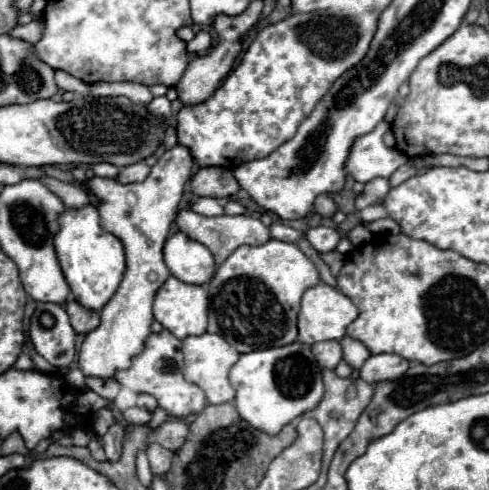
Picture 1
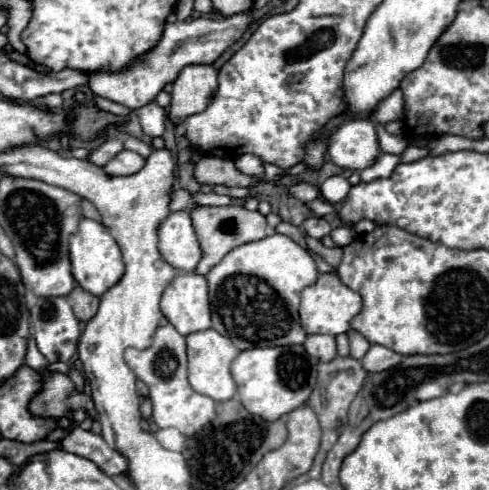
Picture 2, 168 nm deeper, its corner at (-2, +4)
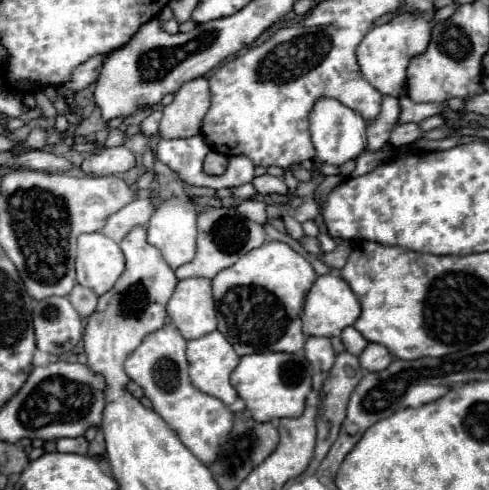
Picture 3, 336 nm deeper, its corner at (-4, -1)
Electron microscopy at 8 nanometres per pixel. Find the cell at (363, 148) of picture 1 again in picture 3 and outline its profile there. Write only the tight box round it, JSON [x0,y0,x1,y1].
[309,98,367,166]

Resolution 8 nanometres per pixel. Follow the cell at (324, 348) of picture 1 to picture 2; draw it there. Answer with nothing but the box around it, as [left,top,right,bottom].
[305,335,337,361]

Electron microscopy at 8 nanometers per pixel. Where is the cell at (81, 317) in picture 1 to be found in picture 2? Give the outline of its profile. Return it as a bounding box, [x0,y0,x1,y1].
[67,287,99,321]

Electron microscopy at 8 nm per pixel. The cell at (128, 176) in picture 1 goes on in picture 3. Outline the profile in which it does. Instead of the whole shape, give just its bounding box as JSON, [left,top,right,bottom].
[81,146,135,176]

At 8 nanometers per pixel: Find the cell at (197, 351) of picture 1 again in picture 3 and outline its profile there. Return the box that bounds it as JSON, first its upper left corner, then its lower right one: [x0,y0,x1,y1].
[187,330,239,404]

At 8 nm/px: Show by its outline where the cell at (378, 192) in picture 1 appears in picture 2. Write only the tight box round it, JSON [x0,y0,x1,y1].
[361,153,399,181]

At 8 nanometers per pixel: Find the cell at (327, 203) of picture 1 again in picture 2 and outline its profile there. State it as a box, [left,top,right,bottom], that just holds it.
[291,181,319,203]

